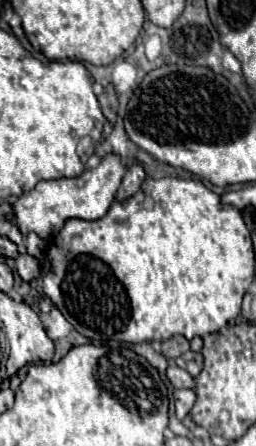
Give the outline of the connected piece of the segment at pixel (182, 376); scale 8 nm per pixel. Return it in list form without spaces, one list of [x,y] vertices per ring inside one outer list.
[[[173,361],[167,369],[167,377],[169,377],[169,381],[173,383],[175,389],[195,389],[195,379],[187,371],[177,367]]]

